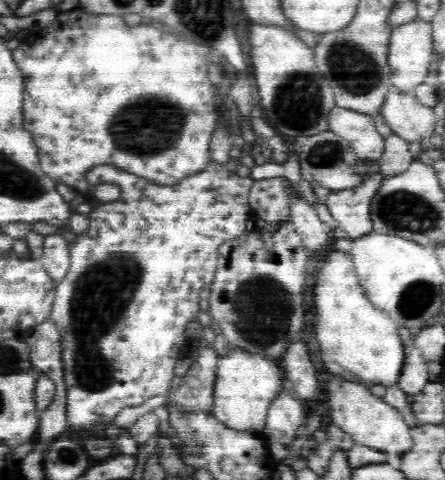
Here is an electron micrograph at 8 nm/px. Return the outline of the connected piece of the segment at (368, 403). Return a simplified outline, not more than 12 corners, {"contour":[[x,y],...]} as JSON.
{"contour":[[342,377],[326,382],[330,420],[355,444],[402,456],[401,410]]}

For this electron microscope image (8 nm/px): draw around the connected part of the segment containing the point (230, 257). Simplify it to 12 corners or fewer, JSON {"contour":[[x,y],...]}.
{"contour":[[251,213],[218,248],[209,312],[277,361],[302,328],[310,252]]}

